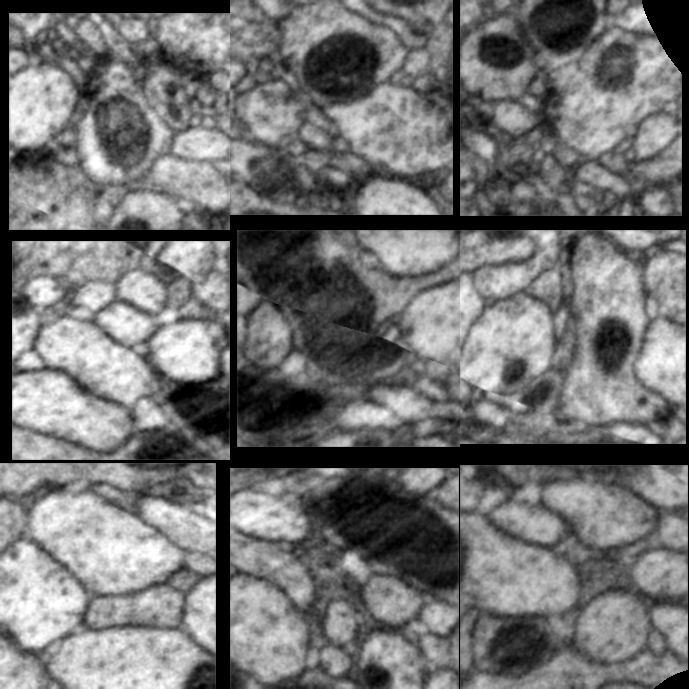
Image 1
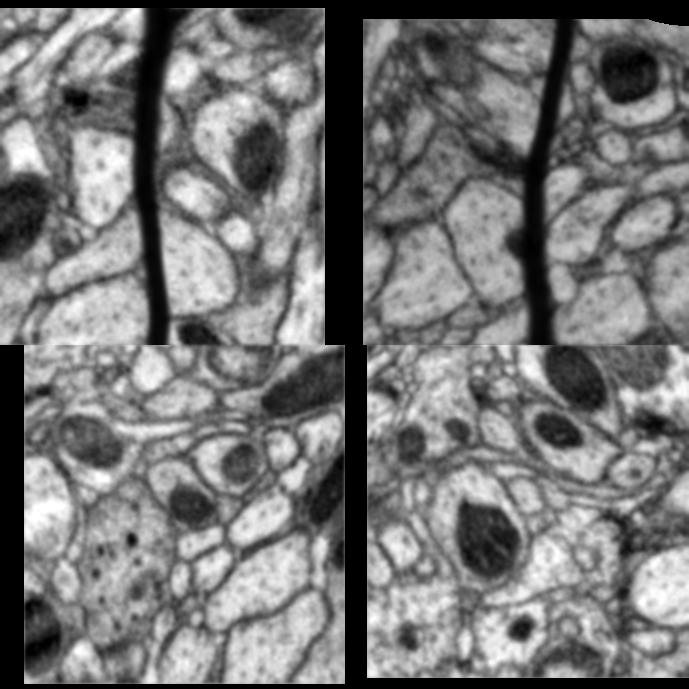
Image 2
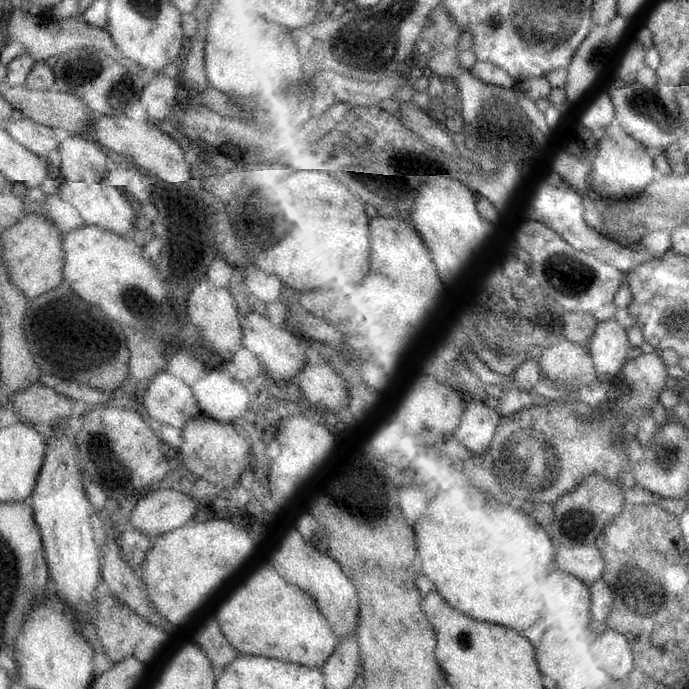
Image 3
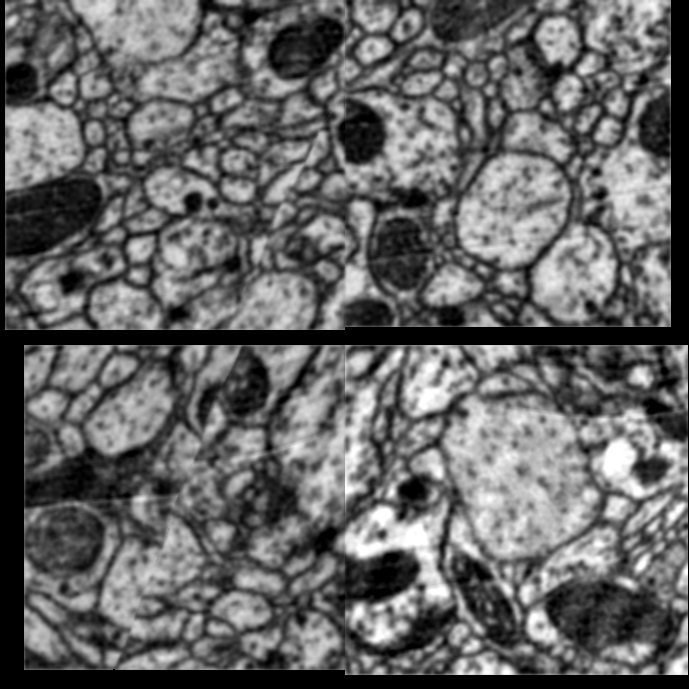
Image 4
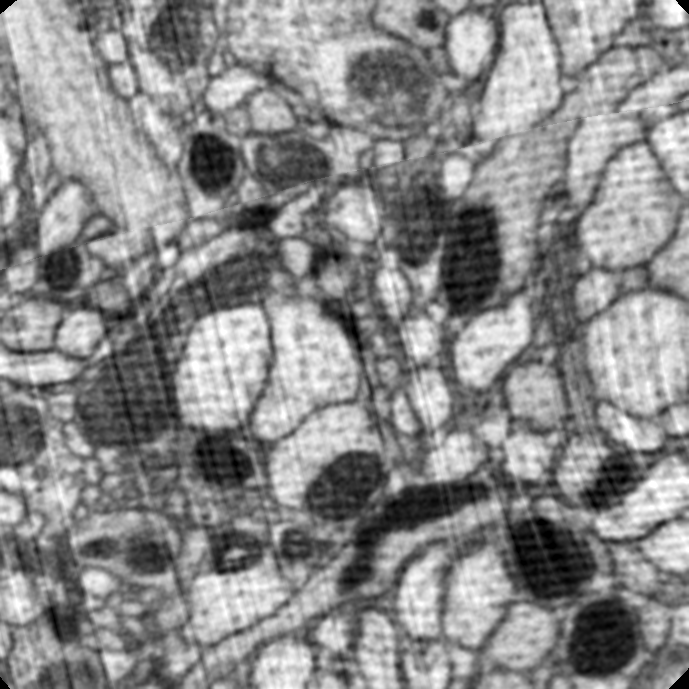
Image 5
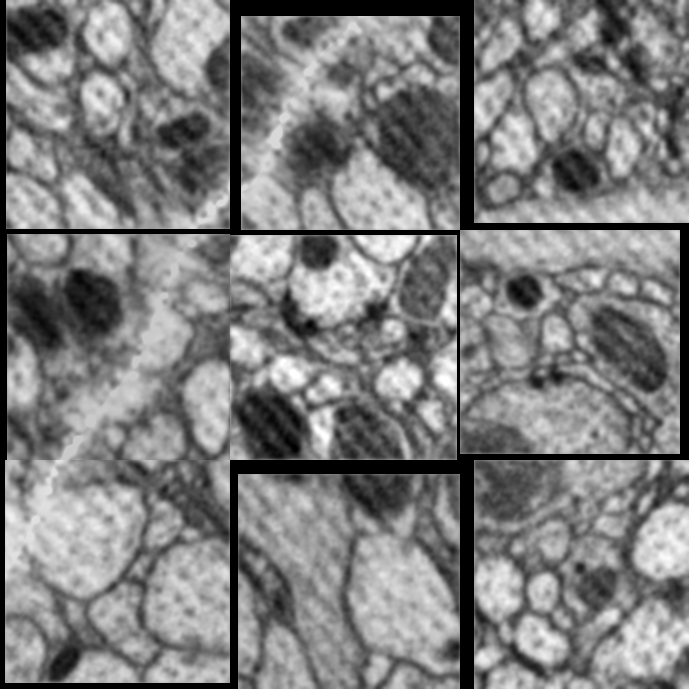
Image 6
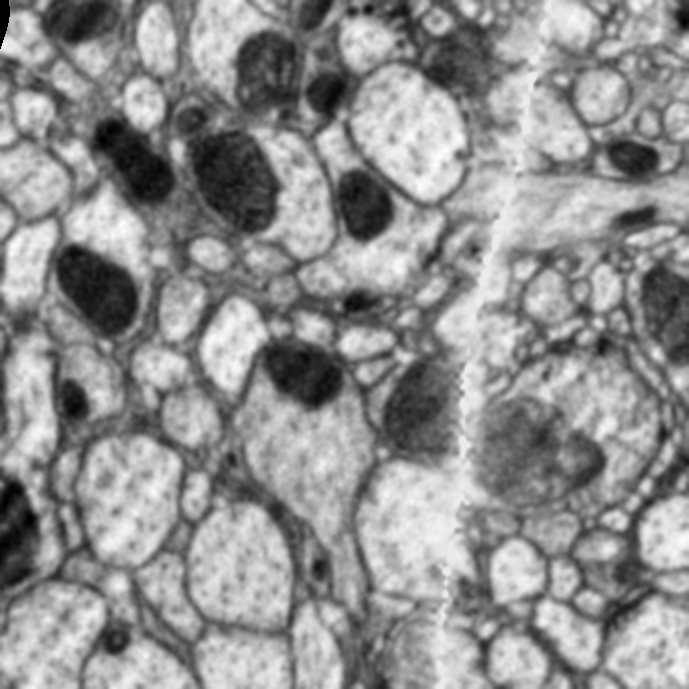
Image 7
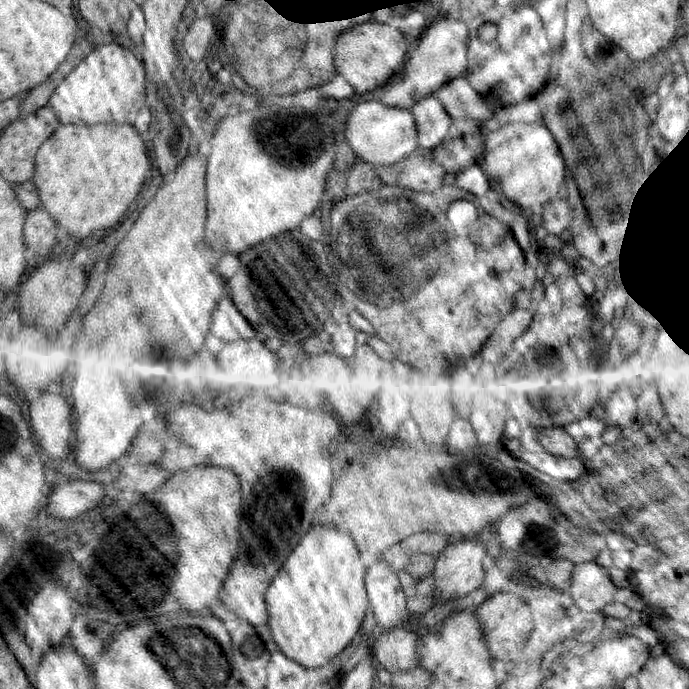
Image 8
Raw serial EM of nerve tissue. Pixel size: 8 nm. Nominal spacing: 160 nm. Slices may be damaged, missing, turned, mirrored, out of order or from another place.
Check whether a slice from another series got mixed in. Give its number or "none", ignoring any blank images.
4

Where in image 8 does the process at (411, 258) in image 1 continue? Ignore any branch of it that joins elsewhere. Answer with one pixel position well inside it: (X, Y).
(320, 601)

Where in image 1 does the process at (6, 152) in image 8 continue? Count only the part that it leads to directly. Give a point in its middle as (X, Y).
(157, 606)

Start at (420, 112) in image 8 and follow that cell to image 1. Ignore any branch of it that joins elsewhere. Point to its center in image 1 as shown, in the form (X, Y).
(135, 286)

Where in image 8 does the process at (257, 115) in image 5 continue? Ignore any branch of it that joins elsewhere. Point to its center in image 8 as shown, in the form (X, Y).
(433, 408)

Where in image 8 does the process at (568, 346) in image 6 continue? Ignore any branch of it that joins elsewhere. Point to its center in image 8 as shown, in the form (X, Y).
(488, 420)

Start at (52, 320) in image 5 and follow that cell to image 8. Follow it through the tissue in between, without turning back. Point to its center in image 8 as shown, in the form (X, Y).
(508, 623)

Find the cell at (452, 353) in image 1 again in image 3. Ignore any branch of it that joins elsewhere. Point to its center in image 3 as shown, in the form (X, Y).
(407, 312)

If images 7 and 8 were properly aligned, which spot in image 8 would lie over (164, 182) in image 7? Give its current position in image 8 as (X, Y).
(68, 565)

